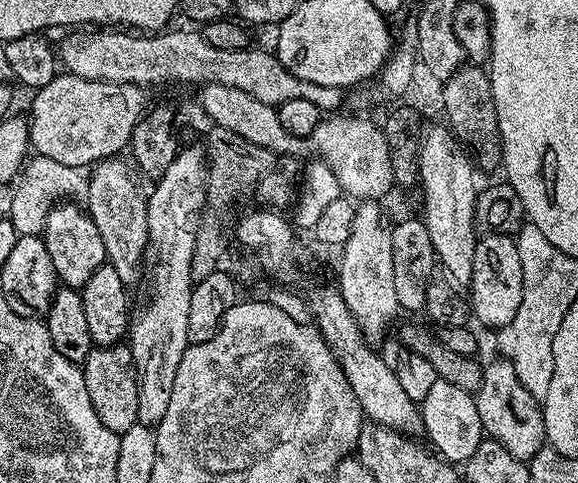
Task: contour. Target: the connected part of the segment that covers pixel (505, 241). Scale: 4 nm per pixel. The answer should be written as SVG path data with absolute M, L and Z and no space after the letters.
M490 231L477 238L468 292L469 308L474 321L476 319L480 324L487 325L491 331L497 331L512 323L516 310L520 307L522 294L520 251L516 251L516 240L513 236Z

